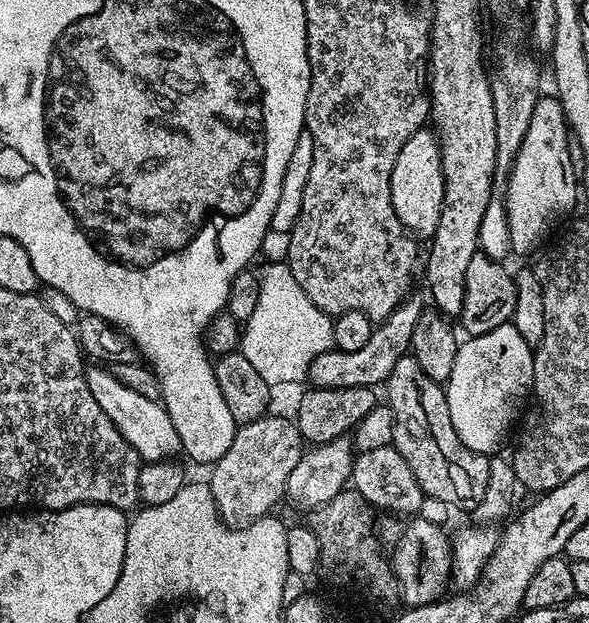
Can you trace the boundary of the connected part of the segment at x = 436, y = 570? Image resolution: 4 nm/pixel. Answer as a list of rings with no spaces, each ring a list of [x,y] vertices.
[[[411,517],[408,518],[406,521],[399,521],[403,523],[399,523],[391,528],[389,528],[386,533],[383,533],[384,538],[388,539],[389,542],[391,542],[391,551],[389,547],[389,562],[391,565],[392,571],[395,573],[395,582],[397,584],[397,595],[398,598],[401,600],[404,599],[404,604],[406,604],[407,607],[420,607],[421,605],[425,605],[426,603],[433,603],[436,602],[444,594],[443,591],[443,582],[448,582],[449,579],[449,572],[451,570],[451,545],[453,542],[452,536],[450,534],[446,535],[445,532],[442,531],[441,528],[438,527],[437,524],[434,523],[431,519],[419,519],[423,517]]]

